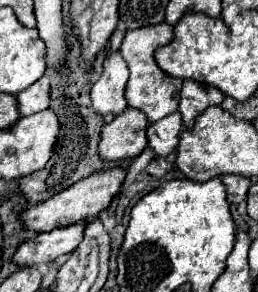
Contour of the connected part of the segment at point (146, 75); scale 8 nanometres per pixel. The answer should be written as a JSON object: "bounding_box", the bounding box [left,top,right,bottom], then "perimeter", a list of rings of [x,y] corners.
{"bounding_box":[120,23,182,123],"perimeter":[[[158,23],[158,25],[128,31],[120,45],[120,55],[124,57],[124,61],[128,63],[128,69],[130,69],[130,77],[128,77],[128,85],[126,85],[126,101],[130,107],[146,113],[146,117],[152,123],[178,109],[182,81],[174,79],[174,77],[166,75],[162,69],[158,69],[154,55],[152,55],[160,45],[166,45],[170,39],[172,39],[172,25]]]}

